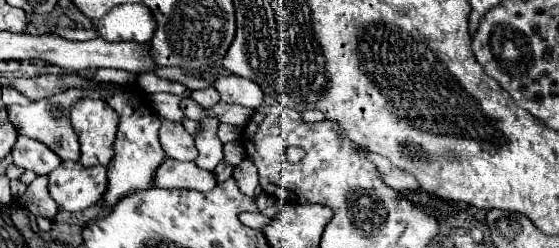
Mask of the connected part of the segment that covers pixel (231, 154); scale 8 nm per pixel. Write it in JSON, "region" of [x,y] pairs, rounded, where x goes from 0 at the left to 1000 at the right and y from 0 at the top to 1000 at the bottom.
{"region":[[[404,577],[399,589],[401,645],[411,665],[428,665],[438,633],[438,593],[431,577]]]}

